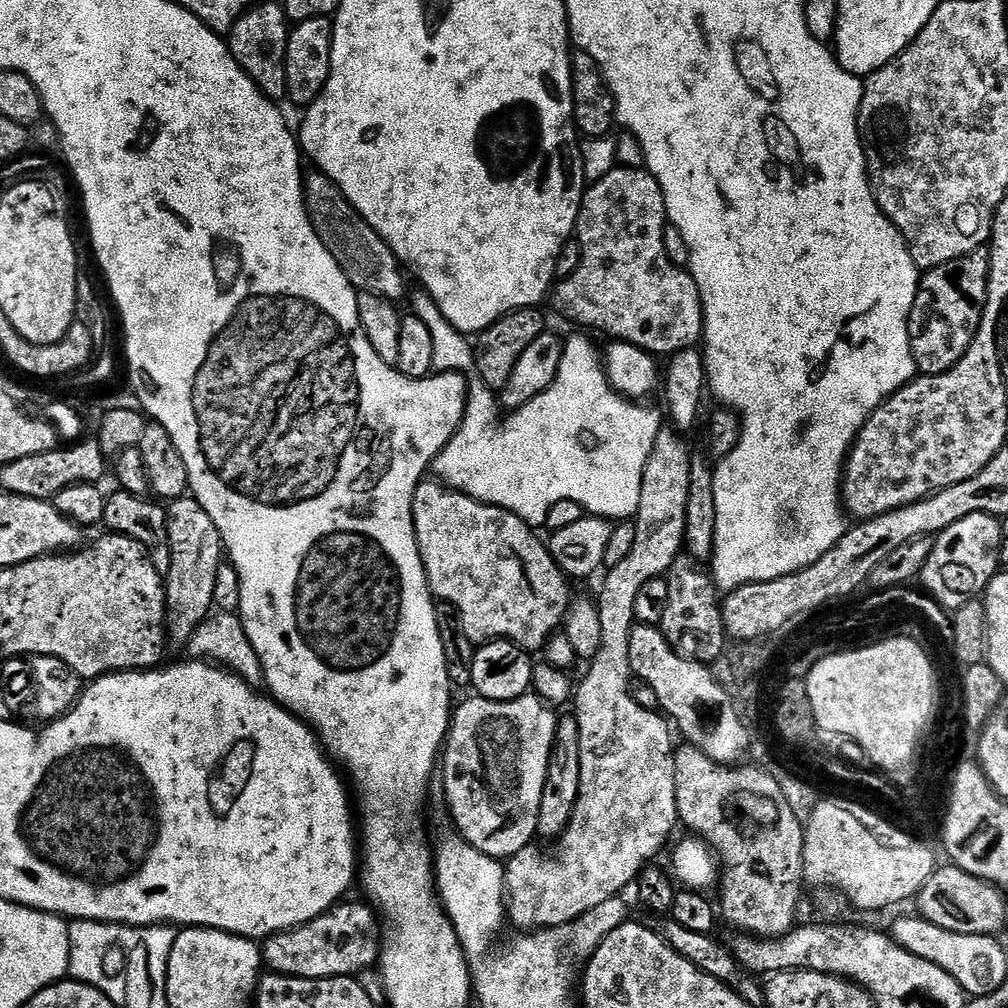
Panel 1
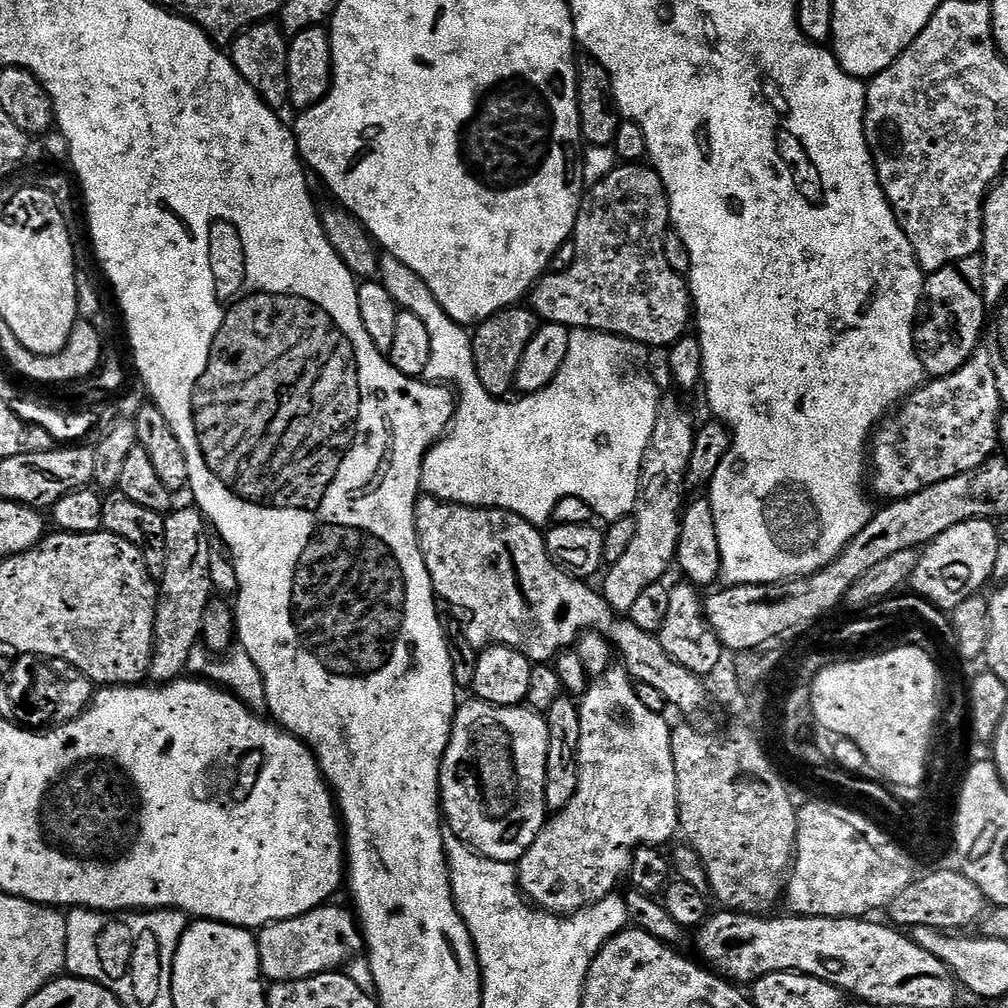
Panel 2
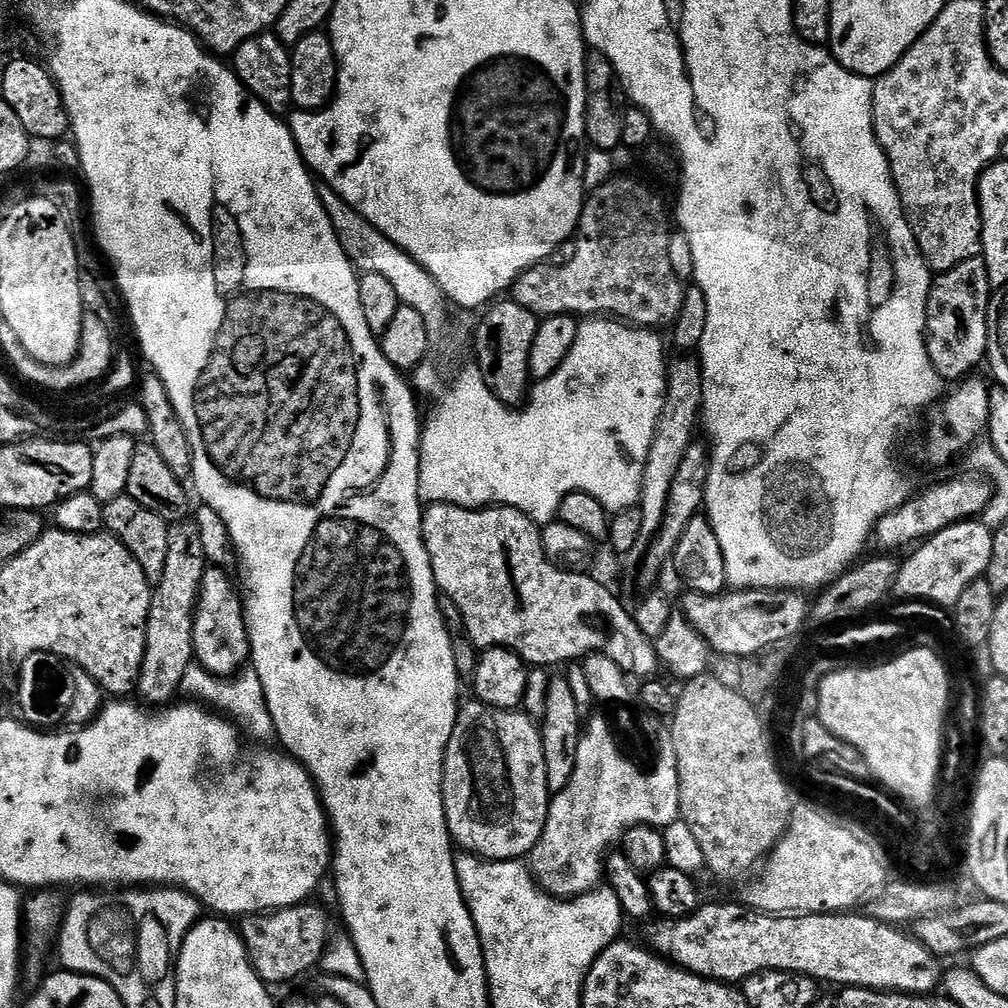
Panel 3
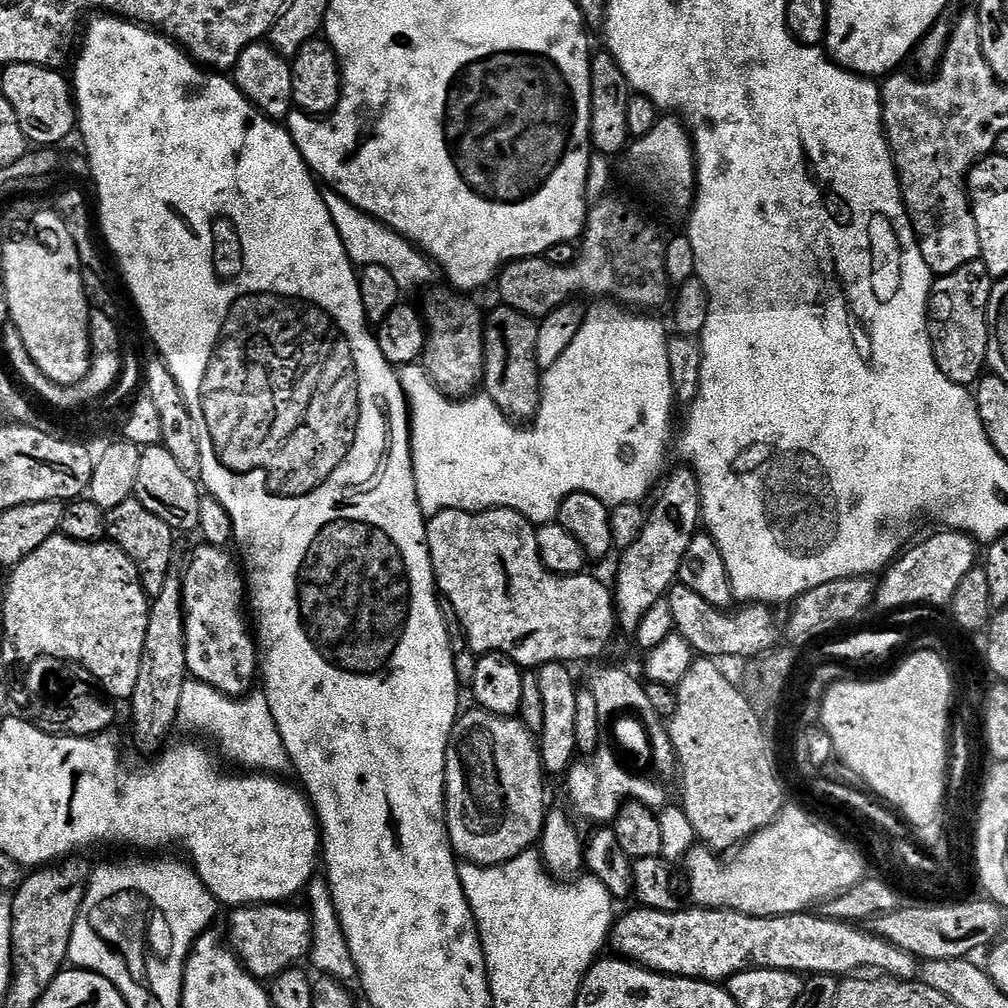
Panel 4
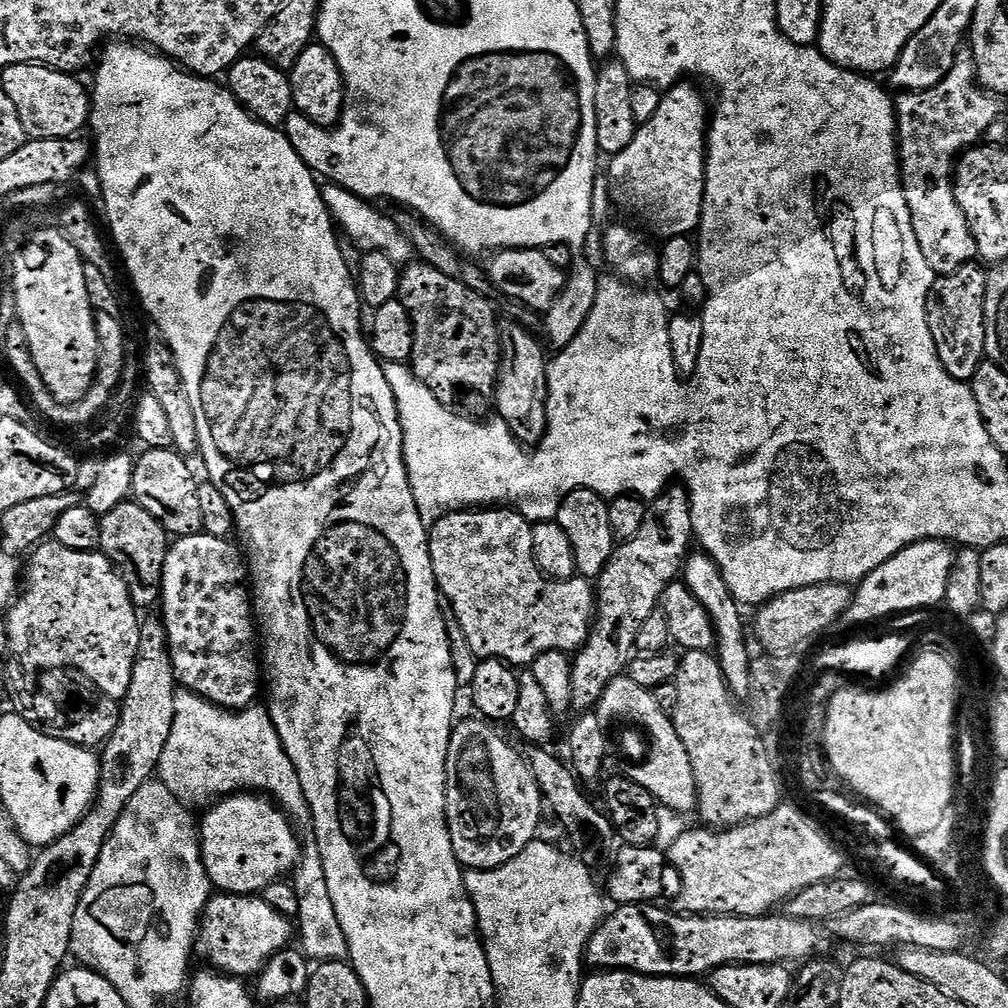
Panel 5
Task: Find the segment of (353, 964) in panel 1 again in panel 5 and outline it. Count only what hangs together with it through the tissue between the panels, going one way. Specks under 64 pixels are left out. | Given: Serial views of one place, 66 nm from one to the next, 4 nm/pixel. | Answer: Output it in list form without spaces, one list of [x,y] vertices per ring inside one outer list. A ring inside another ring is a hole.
[[[216,894],[204,907],[196,934],[194,952],[205,960],[205,965],[225,976],[255,977],[274,954],[289,947],[294,940],[294,924],[260,894],[233,896]]]

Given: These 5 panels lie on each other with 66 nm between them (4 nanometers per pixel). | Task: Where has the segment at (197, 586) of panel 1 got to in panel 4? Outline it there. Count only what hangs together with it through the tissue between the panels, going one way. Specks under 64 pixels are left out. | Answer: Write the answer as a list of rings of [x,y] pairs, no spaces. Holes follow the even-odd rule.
[[[169,574],[166,586],[162,586],[162,594],[158,594],[151,601],[148,609],[146,646],[142,646],[142,667],[138,670],[138,683],[134,685],[134,694],[130,701],[132,736],[142,751],[155,753],[165,743],[163,740],[171,734],[172,727],[177,727],[178,701],[182,686],[189,679],[184,641],[184,589],[181,577]]]

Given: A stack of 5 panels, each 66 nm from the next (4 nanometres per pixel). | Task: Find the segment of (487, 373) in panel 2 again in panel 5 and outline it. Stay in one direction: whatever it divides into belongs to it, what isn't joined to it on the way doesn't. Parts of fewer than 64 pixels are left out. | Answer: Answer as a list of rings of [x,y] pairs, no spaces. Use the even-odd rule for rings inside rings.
[[[519,321],[503,325],[503,339],[512,348],[510,368],[501,371],[501,377],[494,389],[494,408],[499,419],[506,422],[512,435],[525,446],[539,445],[548,432],[548,356],[541,344]]]

